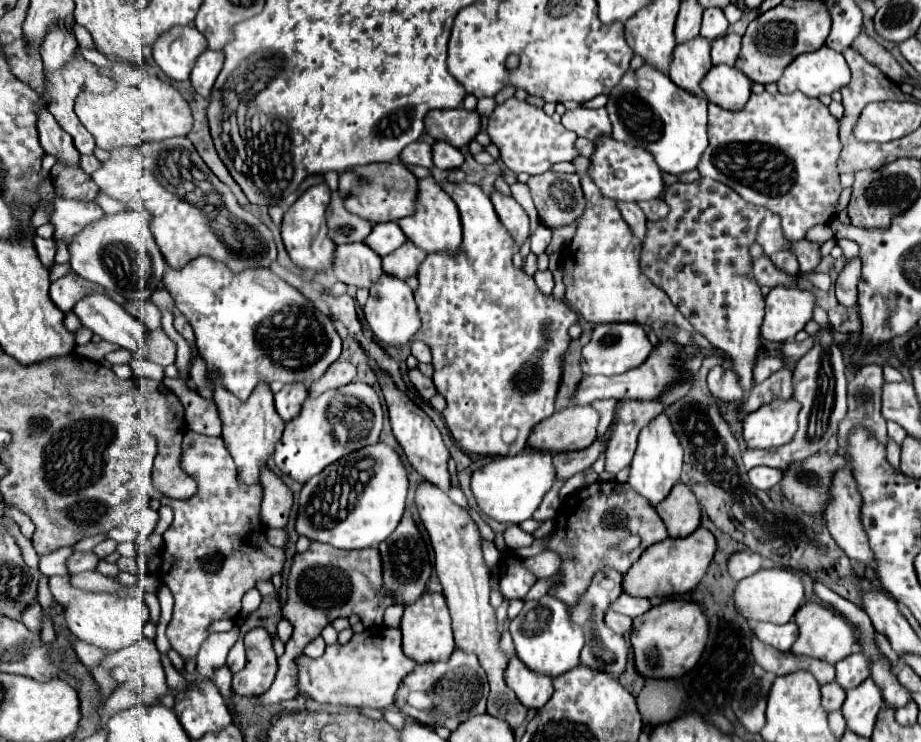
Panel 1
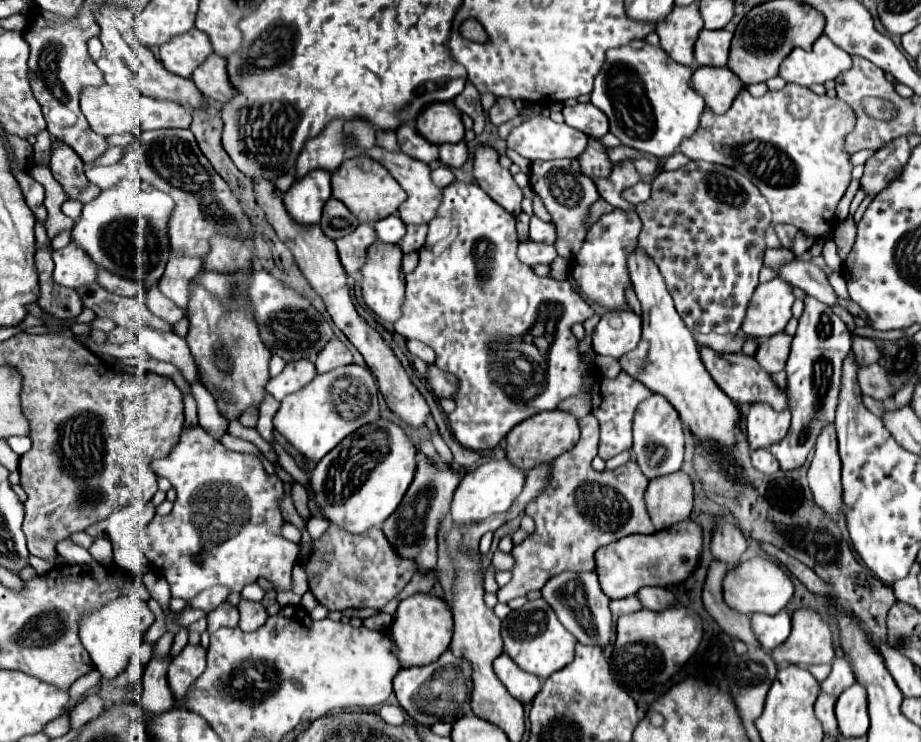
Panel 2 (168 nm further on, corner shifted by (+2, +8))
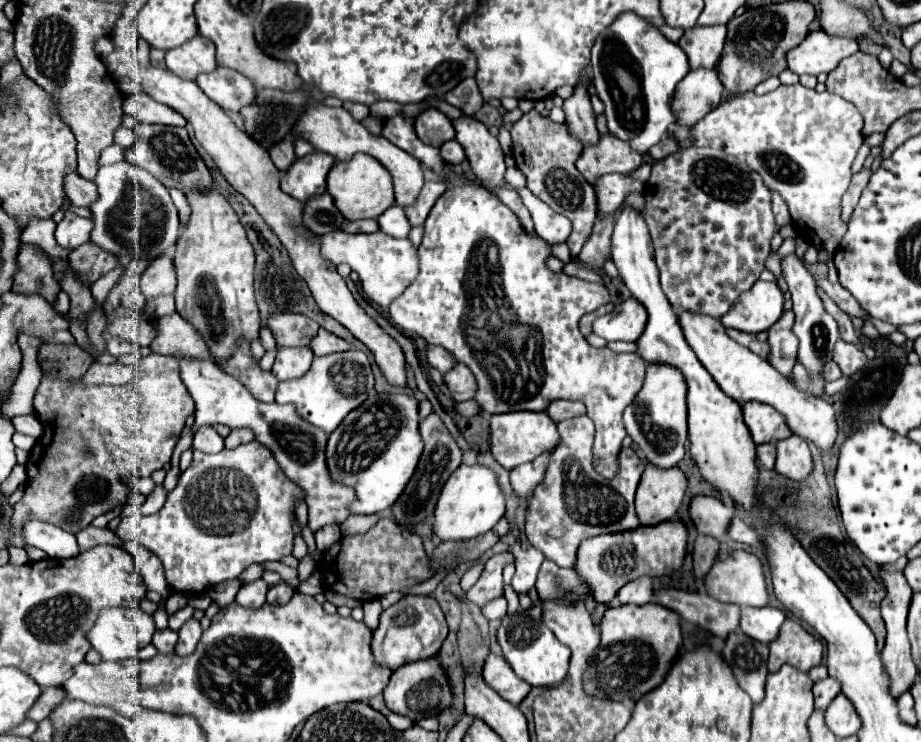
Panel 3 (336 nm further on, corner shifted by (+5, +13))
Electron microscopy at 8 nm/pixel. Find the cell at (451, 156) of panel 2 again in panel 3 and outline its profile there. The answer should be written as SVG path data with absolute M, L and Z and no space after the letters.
M451 140L451 142L445 142L441 148L441 158L447 162L447 164L461 164L465 160L465 152L463 152L463 146L457 142L457 140Z

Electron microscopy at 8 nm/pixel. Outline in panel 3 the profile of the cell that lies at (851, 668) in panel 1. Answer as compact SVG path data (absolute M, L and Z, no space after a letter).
M825 678L821 682L815 682L813 686L813 696L815 696L815 710L825 712L827 706L831 704L831 700L841 692L841 686L835 678Z

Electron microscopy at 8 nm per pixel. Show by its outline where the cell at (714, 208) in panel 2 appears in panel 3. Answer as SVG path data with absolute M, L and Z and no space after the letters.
M691 146L657 160L643 192L647 200L643 218L651 232L661 288L667 300L677 310L693 310L721 318L739 294L759 280L765 260L771 254L771 238L777 232L777 224L771 212L771 192L763 184L763 178L731 154Z

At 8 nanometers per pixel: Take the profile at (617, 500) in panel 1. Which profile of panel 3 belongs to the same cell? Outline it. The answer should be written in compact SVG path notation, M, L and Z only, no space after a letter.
M579 416L563 420L557 424L557 430L561 434L561 442L559 448L555 448L555 452L551 454L545 480L537 486L535 496L529 502L525 534L529 542L545 554L545 558L553 560L559 566L573 568L581 540L639 526L633 498L645 464L633 448L623 448L619 453L619 476L613 480L605 480L593 470L595 426L591 418Z

